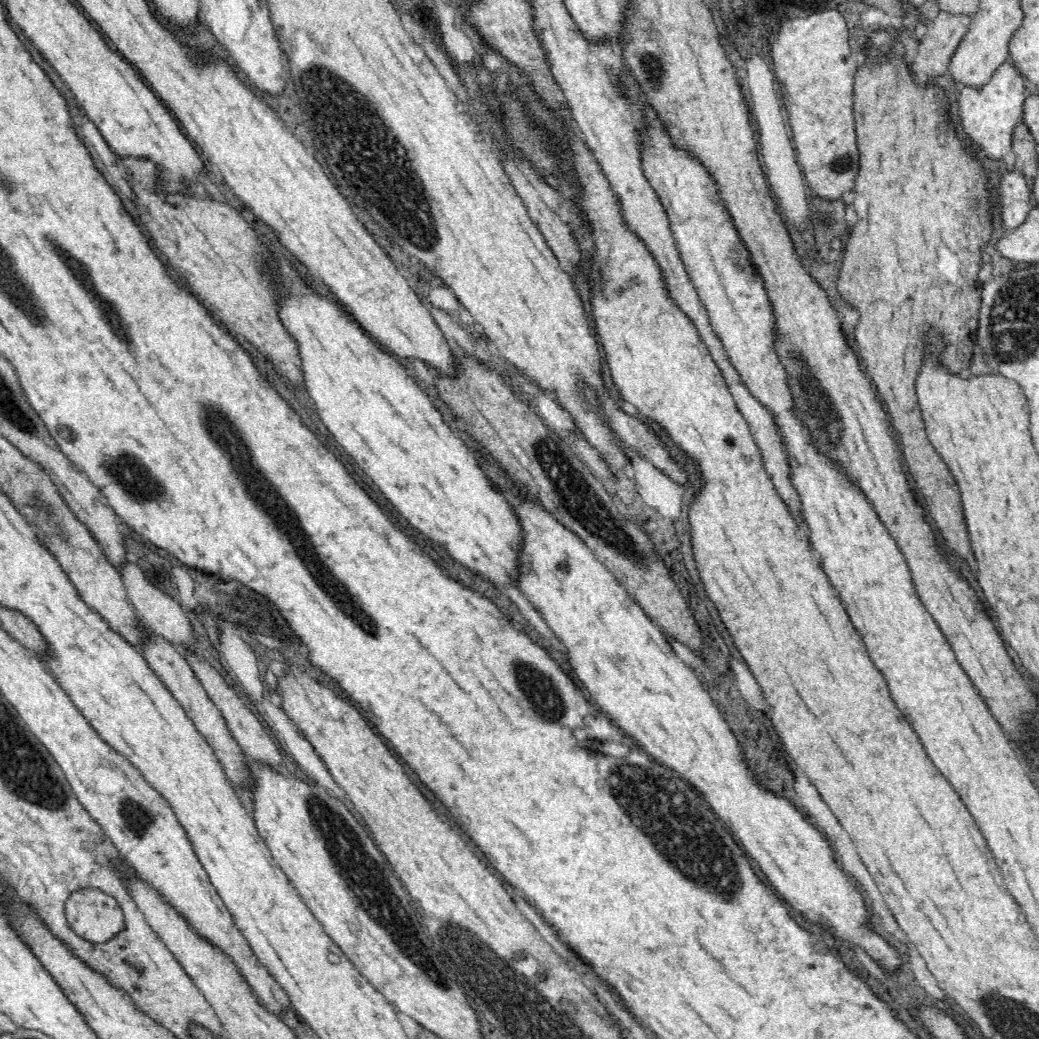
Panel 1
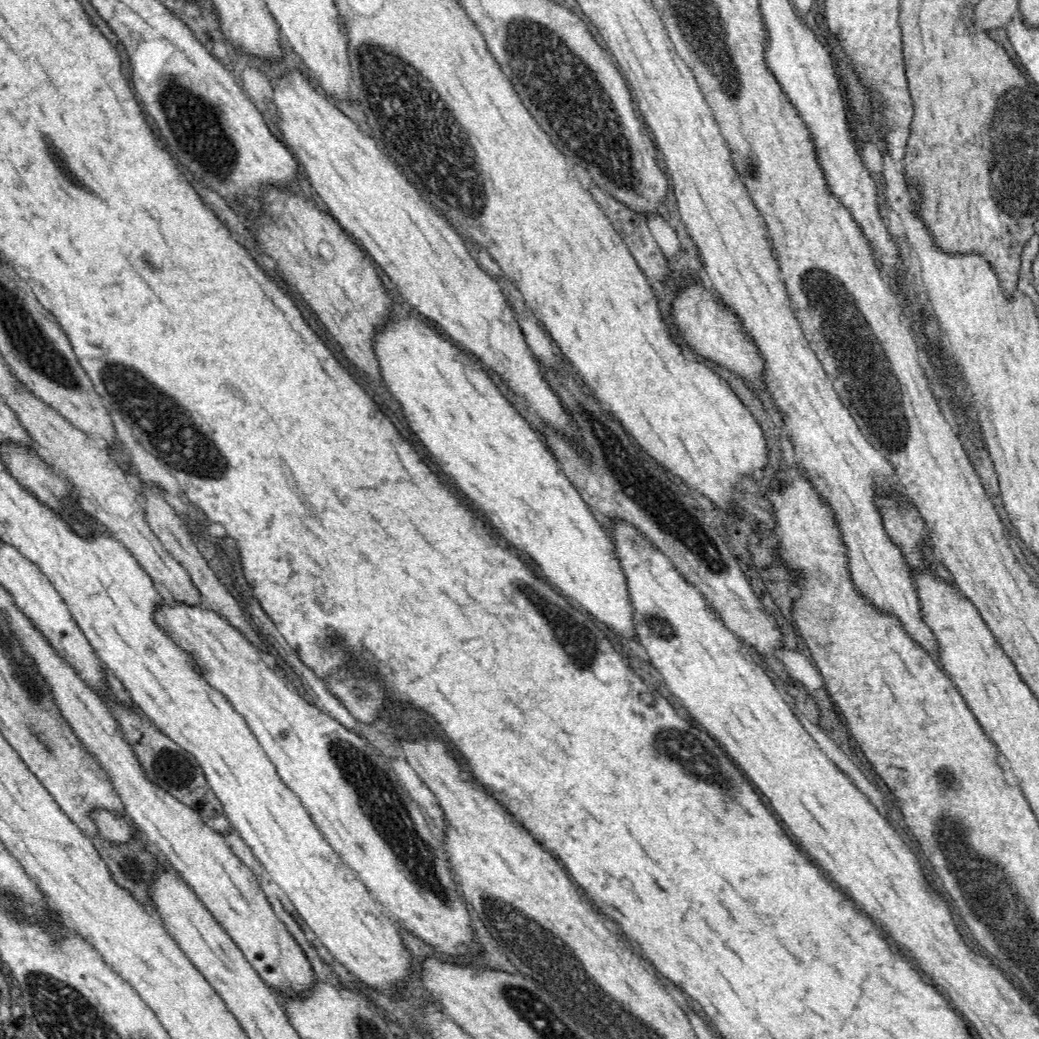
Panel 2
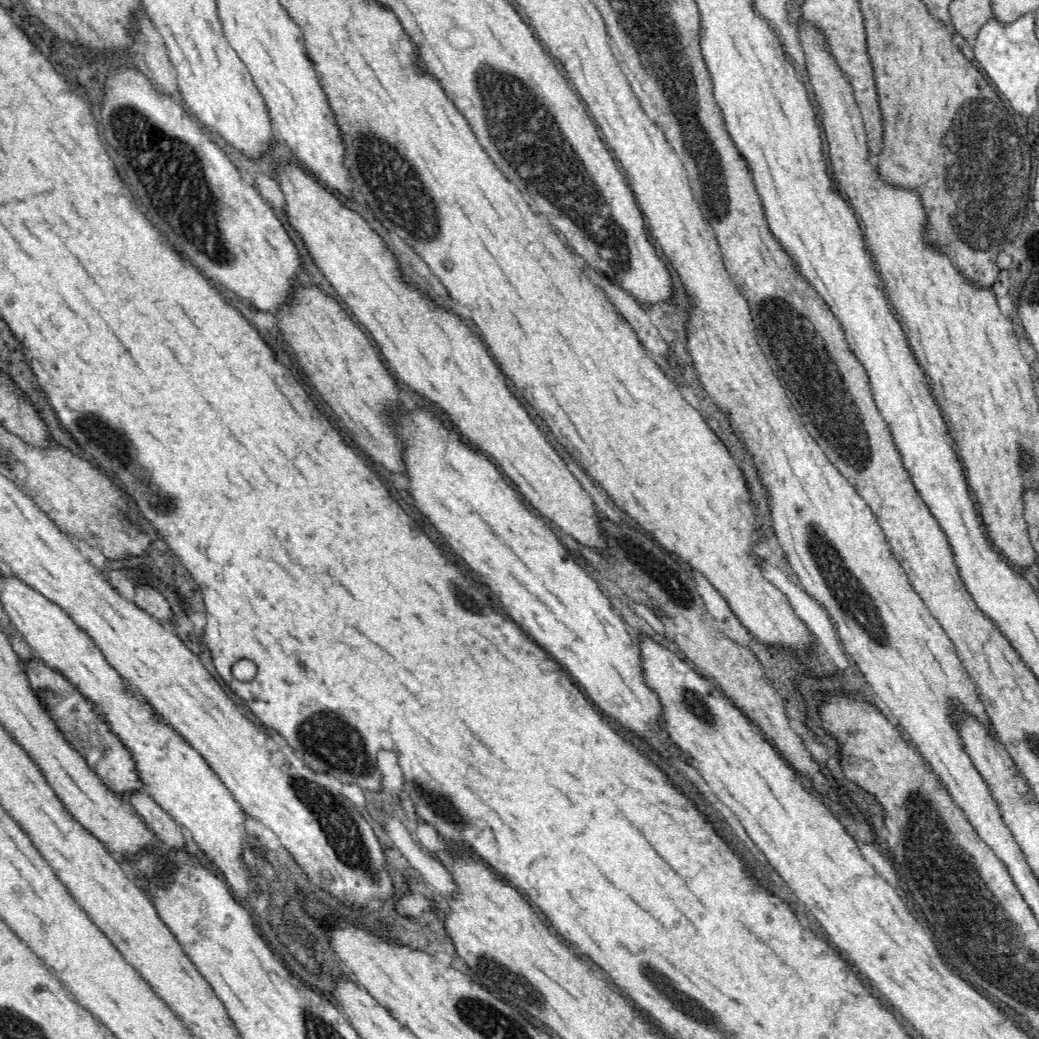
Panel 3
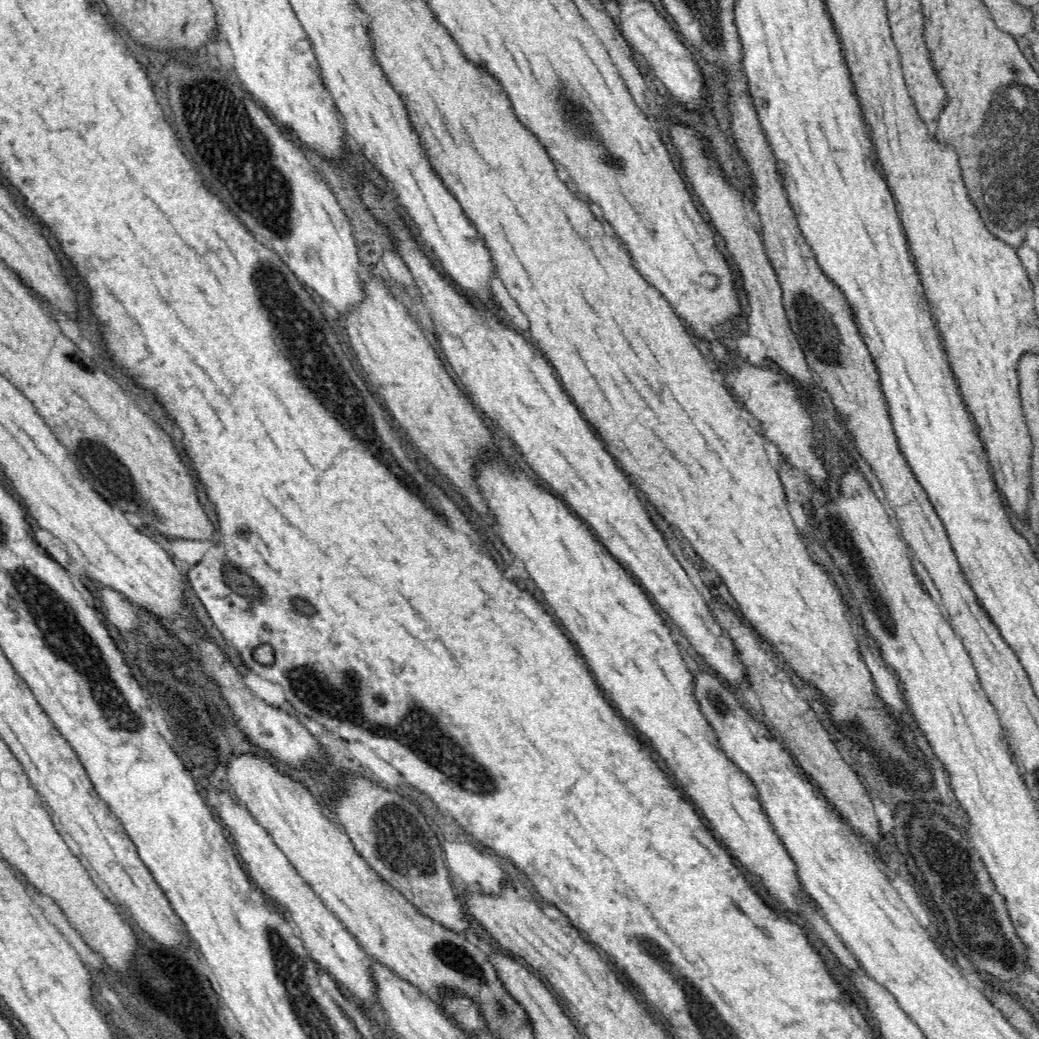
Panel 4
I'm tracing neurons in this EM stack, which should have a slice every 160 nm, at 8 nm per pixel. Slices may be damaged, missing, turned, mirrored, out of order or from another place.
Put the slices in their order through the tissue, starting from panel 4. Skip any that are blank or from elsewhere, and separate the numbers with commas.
4, 3, 2, 1

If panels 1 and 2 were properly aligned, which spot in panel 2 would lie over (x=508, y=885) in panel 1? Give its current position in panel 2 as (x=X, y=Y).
(x=553, y=850)

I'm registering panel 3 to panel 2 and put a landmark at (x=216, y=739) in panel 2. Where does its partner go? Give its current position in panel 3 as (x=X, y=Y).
(x=193, y=785)

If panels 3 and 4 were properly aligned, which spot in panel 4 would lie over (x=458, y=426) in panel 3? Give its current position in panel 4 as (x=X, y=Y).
(x=483, y=388)

